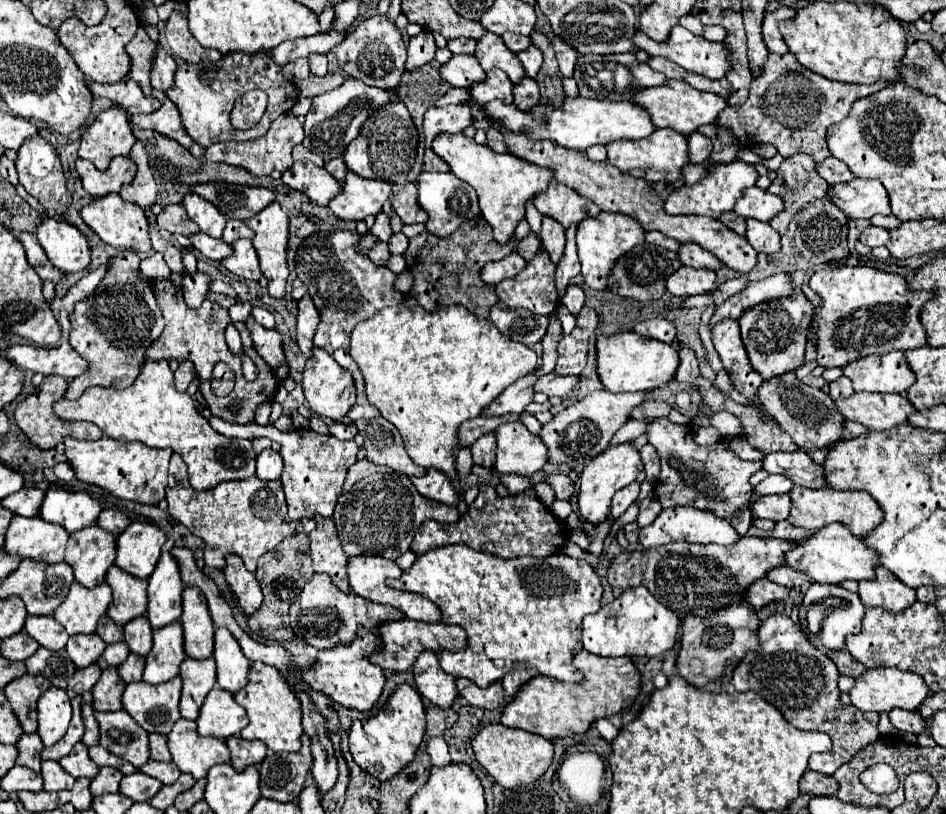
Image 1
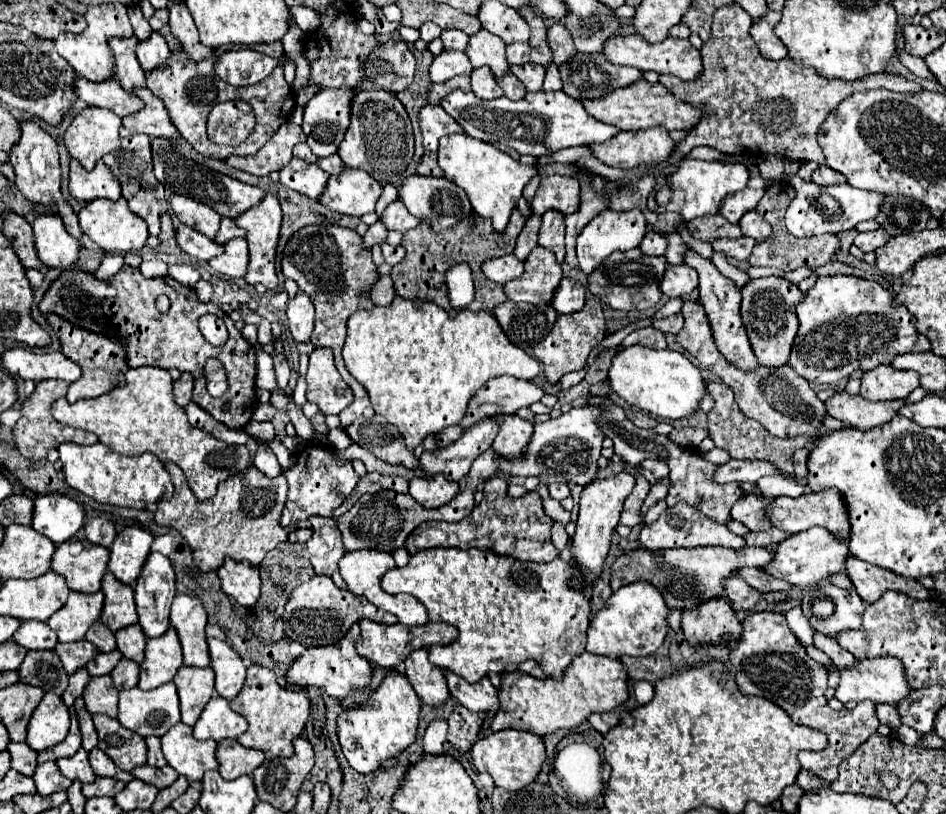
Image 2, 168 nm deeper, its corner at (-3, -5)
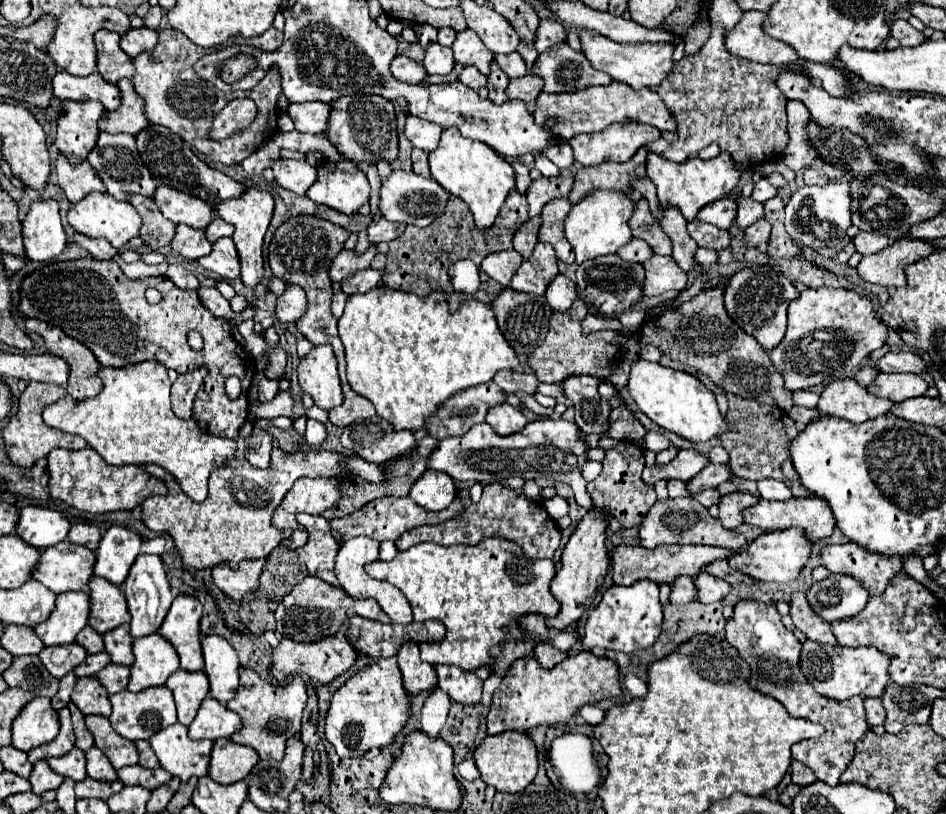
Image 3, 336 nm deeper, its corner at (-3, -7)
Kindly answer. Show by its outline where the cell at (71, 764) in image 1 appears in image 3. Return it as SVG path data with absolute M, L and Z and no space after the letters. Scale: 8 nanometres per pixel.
M73 748L69 754L59 756L59 758L51 758L49 766L61 774L61 776L69 776L75 782L85 780L87 778L87 770L85 770L85 752L79 748Z

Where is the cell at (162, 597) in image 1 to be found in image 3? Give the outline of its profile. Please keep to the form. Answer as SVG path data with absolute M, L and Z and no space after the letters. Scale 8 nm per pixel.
M139 554L135 564L129 570L123 592L127 596L127 604L129 604L129 612L131 612L131 636L141 638L141 636L149 636L149 634L157 632L173 602L173 594L171 594L167 576L165 576L163 560L159 556Z

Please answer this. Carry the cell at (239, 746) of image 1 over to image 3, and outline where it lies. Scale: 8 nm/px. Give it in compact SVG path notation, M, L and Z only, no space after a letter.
M221 738L213 744L209 778L219 784L233 784L243 780L257 762L259 754L253 748L235 744L231 738Z

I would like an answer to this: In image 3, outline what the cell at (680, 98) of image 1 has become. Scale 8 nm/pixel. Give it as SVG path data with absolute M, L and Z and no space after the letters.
M613 82L609 86L599 86L599 88L585 88L573 94L541 92L537 96L535 116L537 120L543 120L545 116L557 116L557 120L561 120L561 136L565 138L573 138L583 132L603 132L607 126L615 122L643 122L659 128L661 132L677 130L673 112L667 108L667 104L659 98L657 92L653 92L651 88L633 90L629 88L629 84L619 84L619 82Z

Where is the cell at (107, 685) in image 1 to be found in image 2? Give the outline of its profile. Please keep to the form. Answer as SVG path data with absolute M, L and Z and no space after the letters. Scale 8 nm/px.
M109 674L97 676L89 680L89 686L83 690L83 702L85 708L91 714L107 714L117 716L117 688L113 686L113 680Z

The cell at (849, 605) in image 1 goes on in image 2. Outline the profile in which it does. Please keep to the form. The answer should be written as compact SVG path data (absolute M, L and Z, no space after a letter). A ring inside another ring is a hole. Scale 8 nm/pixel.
M823 584L805 594L803 610L813 630L827 636L837 636L843 630L857 630L861 626L861 614L865 610L865 602L859 598L855 588L839 588L833 584ZM823 600L833 602L835 606L829 616L815 614L821 612L819 606L823 606L821 604Z

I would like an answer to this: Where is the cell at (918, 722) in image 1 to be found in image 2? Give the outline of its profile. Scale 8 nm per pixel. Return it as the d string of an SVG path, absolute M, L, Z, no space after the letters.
M877 704L875 712L877 712L877 718L879 718L881 724L885 724L889 728L899 728L901 726L895 706L891 706L891 704Z

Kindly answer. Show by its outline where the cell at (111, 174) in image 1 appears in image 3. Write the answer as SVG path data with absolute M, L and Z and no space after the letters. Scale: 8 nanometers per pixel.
M59 154L55 168L57 168L59 186L63 188L63 192L71 204L83 200L91 192L107 192L105 184L93 172L93 168L87 160L83 160L77 166L71 166L69 160L63 154Z

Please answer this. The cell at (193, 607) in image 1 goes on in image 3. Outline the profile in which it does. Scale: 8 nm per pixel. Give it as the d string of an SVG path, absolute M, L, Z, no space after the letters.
M177 596L159 628L159 634L171 640L171 644L175 646L181 658L181 668L185 670L205 668L199 638L199 620L201 620L199 600L193 596Z

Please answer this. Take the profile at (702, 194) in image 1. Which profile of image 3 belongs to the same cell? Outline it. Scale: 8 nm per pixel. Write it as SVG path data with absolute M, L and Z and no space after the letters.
M721 152L719 156L711 160L689 158L681 164L669 162L657 154L649 154L647 156L647 176L657 186L659 204L663 208L677 208L685 216L687 222L693 222L705 204L725 198L741 180L741 172L735 168L735 162L727 152Z

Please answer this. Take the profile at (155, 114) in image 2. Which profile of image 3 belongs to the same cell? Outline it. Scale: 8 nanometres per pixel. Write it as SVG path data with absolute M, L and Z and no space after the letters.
M119 80L117 86L121 88L121 106L117 108L117 112L107 112L105 120L101 120L101 130L109 134L127 132L137 136L151 124L145 116L145 102L135 92L131 80Z

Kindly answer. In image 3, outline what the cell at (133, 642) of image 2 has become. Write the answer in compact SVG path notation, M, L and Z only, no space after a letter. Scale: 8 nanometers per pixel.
M123 624L103 636L105 640L105 650L111 656L111 662L131 666L135 656L133 656L133 638L129 636L129 624Z

